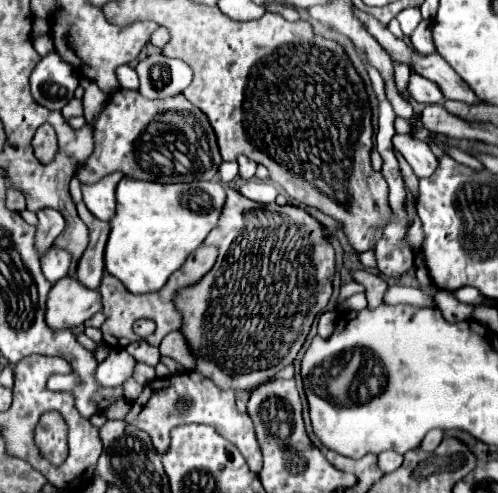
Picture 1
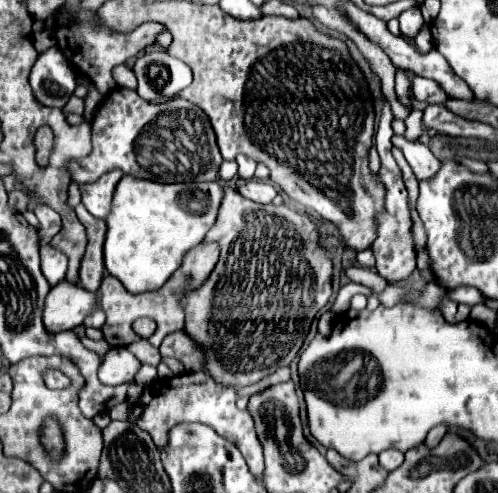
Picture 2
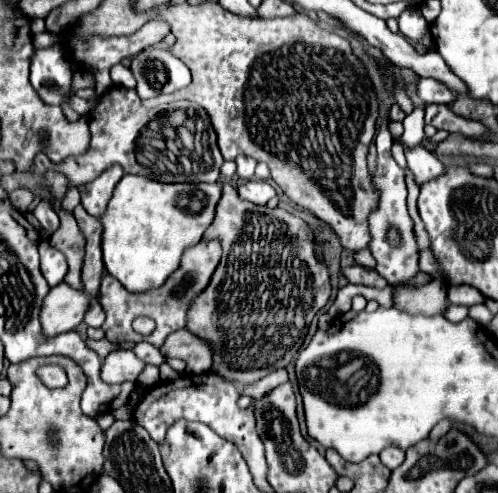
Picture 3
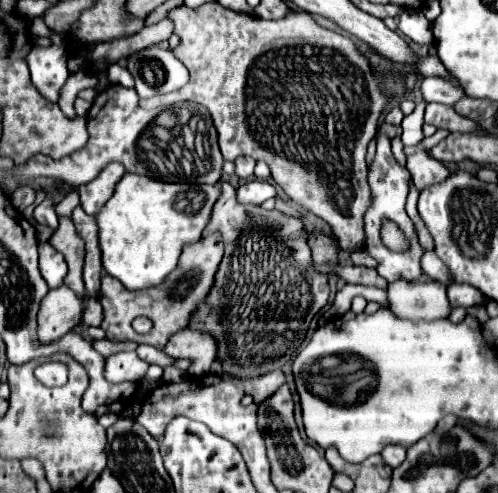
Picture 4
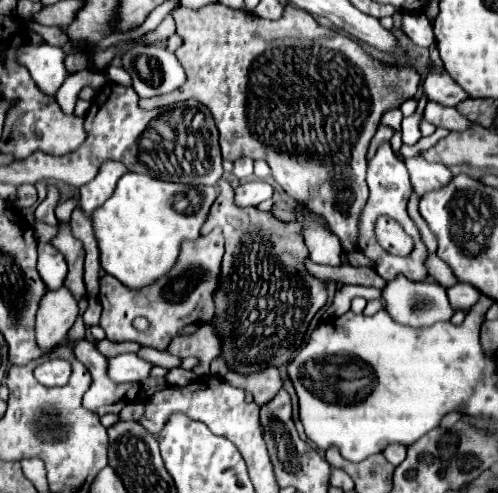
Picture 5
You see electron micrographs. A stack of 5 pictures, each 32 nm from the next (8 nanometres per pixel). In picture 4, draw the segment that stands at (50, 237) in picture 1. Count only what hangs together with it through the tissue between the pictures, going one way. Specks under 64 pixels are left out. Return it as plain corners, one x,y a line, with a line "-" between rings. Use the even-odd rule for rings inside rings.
44,198
44,202
40,202
34,210
34,218
38,220
38,224
50,226
52,230
58,228
58,216
54,212
54,200
52,198

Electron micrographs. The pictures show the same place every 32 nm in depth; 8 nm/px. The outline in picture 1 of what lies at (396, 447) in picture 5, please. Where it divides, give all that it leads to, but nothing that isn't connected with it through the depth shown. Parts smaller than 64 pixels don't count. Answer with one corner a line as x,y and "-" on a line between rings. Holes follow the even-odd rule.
392,450
378,454
378,468
380,468
384,474
390,474
390,472
394,472
394,470
400,468
400,466
402,466
402,456
400,456
400,454
396,454
396,452
392,452

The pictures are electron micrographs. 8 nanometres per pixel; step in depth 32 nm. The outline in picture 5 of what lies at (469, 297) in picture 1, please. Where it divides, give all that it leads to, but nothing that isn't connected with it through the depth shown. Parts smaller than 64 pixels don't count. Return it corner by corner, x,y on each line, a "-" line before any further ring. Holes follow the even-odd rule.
454,284
448,288
448,298
450,298
450,304
452,308
462,308
462,310
470,310
478,300
480,300
480,292
474,288
474,286
468,286
468,284

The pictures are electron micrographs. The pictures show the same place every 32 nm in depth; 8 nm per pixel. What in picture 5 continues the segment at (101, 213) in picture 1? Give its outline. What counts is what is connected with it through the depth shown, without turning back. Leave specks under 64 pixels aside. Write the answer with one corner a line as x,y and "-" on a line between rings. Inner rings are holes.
112,160
108,164
104,164
94,180
80,186
80,208
86,214
92,214
96,208
100,208
112,196
116,182
124,174
126,174
124,164
112,162

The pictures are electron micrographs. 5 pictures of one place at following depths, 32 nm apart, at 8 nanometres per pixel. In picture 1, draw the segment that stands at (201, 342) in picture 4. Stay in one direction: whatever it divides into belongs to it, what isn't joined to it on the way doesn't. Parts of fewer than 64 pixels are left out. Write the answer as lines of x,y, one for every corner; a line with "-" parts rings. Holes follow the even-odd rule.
172,332
162,340
160,354
170,356
178,364
182,364
186,370
192,370
192,366
194,366
194,356
190,354
190,350
186,346
186,340
184,340
184,336
180,332

